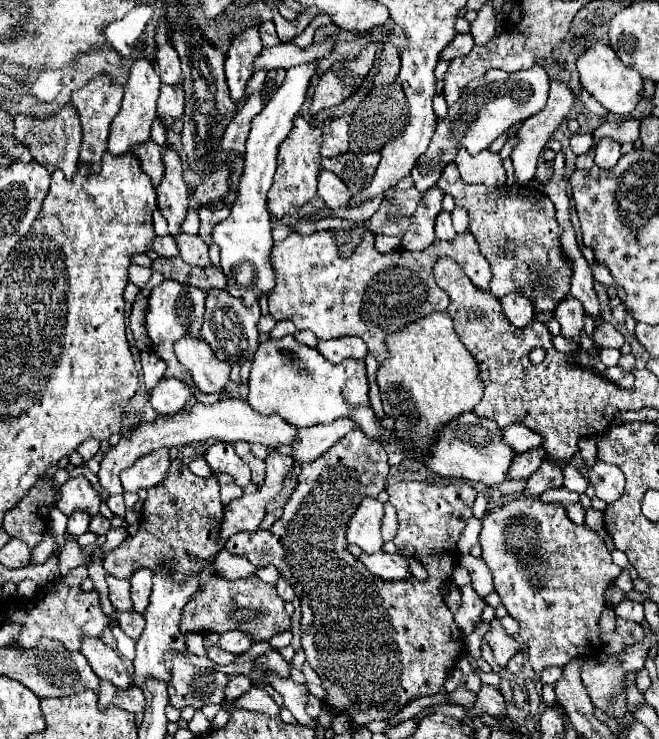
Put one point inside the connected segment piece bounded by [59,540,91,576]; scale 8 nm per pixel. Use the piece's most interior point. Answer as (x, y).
(72, 556)

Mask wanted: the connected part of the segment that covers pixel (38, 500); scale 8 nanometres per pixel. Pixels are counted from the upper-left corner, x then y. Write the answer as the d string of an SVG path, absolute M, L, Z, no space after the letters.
M41 476L37 484L29 488L27 496L23 496L23 500L5 514L3 528L11 538L19 538L33 548L43 540L49 526L47 514L55 502L55 480L45 480L45 476Z

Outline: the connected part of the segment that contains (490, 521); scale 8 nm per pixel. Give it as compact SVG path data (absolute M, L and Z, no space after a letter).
M521 498L503 508L495 508L483 518L479 542L483 548L481 558L493 574L495 590L499 592L503 606L519 622L519 638L525 638L535 678L539 678L539 672L545 666L565 666L577 652L583 656L601 652L603 642L597 632L597 620L607 606L605 592L621 574L621 568L613 564L609 550L597 532L585 524L571 522L561 504L543 504L539 498Z

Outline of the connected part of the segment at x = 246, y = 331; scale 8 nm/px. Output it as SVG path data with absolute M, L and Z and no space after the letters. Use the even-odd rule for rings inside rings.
M211 290L209 296L205 298L205 322L201 328L201 336L209 342L219 360L227 360L231 366L243 364L245 360L253 358L259 346L259 332L257 332L259 316L261 316L259 302L247 308L243 300L231 296L227 290Z

